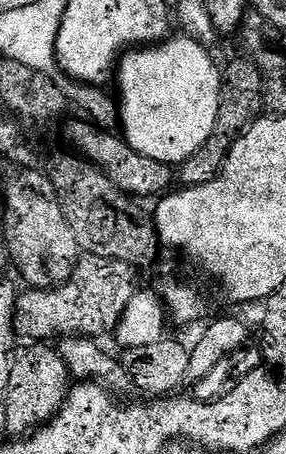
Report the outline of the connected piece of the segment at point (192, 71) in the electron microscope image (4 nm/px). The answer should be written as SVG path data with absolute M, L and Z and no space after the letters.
M186 35L168 36L166 39L150 46L139 47L134 51L128 51L123 54L121 60L117 65L117 73L119 69L119 97L117 97L118 104L121 106L121 131L122 136L128 148L132 149L134 153L139 153L142 157L148 157L153 161L159 161L165 167L175 167L180 163L189 160L196 156L206 146L208 139L211 138L211 132L215 130L217 124L217 115L219 114L219 98L221 96L221 69L211 62L211 57L206 53L204 46Z

